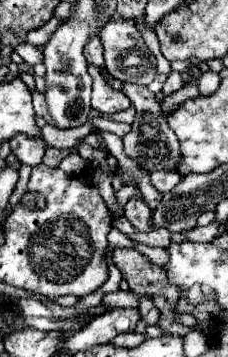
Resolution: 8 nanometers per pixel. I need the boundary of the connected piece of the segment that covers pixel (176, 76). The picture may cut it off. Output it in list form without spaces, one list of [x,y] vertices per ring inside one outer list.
[[[172,71],[172,73],[168,75],[168,79],[166,79],[164,87],[162,87],[162,93],[164,93],[164,97],[168,97],[168,95],[176,93],[176,91],[178,91],[182,85],[184,85],[184,81],[182,81],[182,75],[180,75],[180,73],[176,73],[176,71]]]

